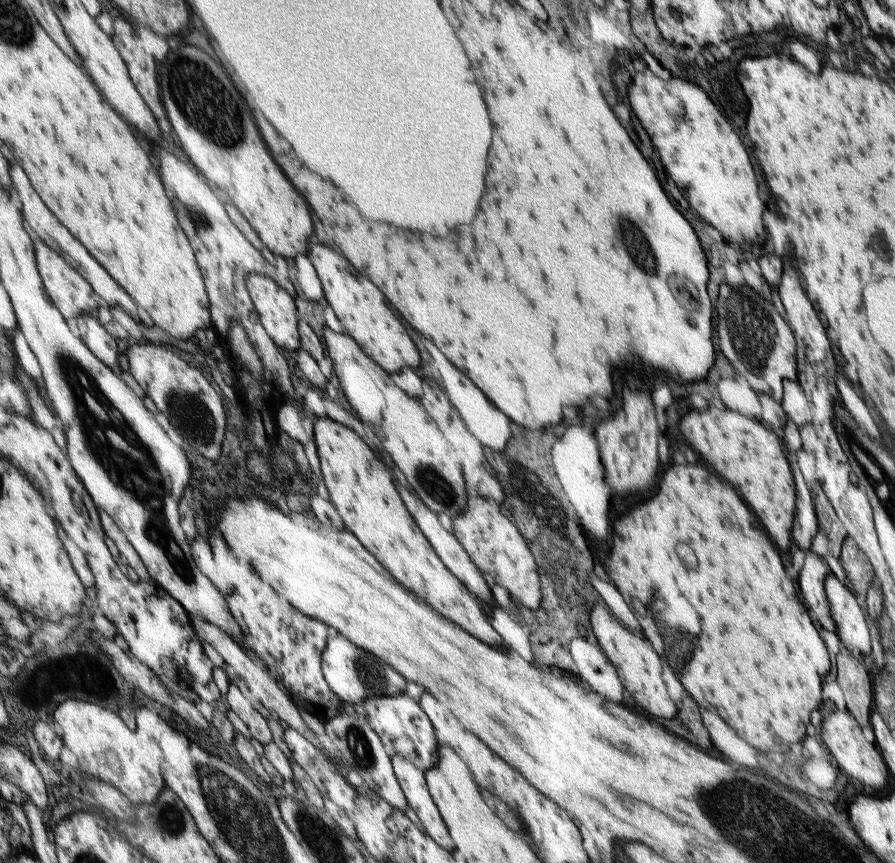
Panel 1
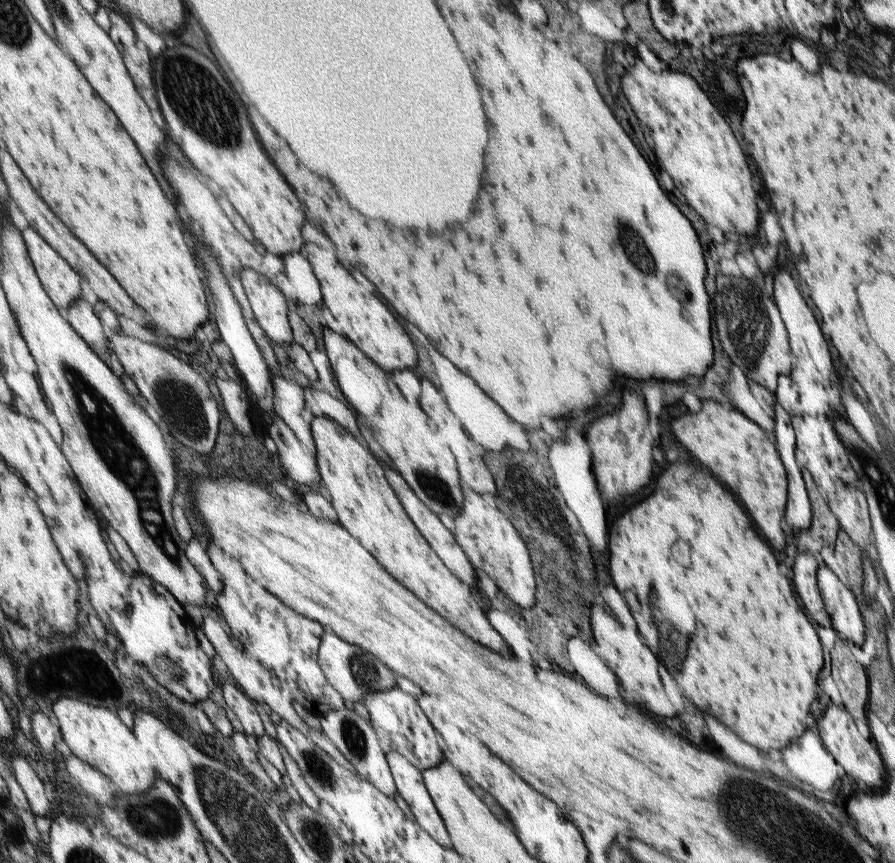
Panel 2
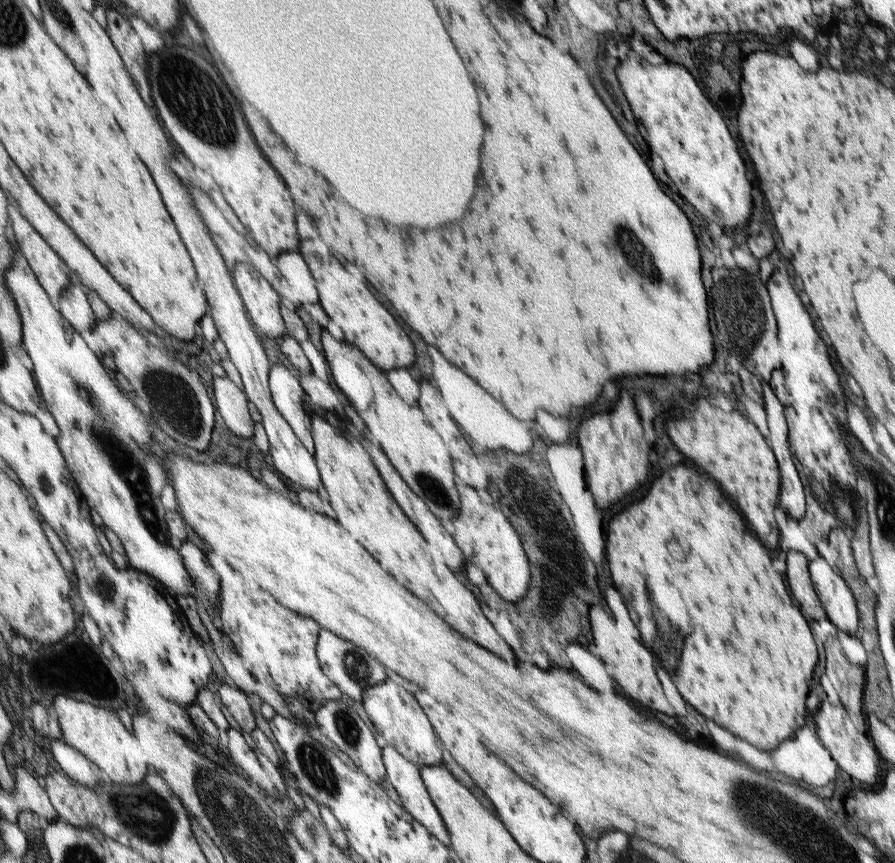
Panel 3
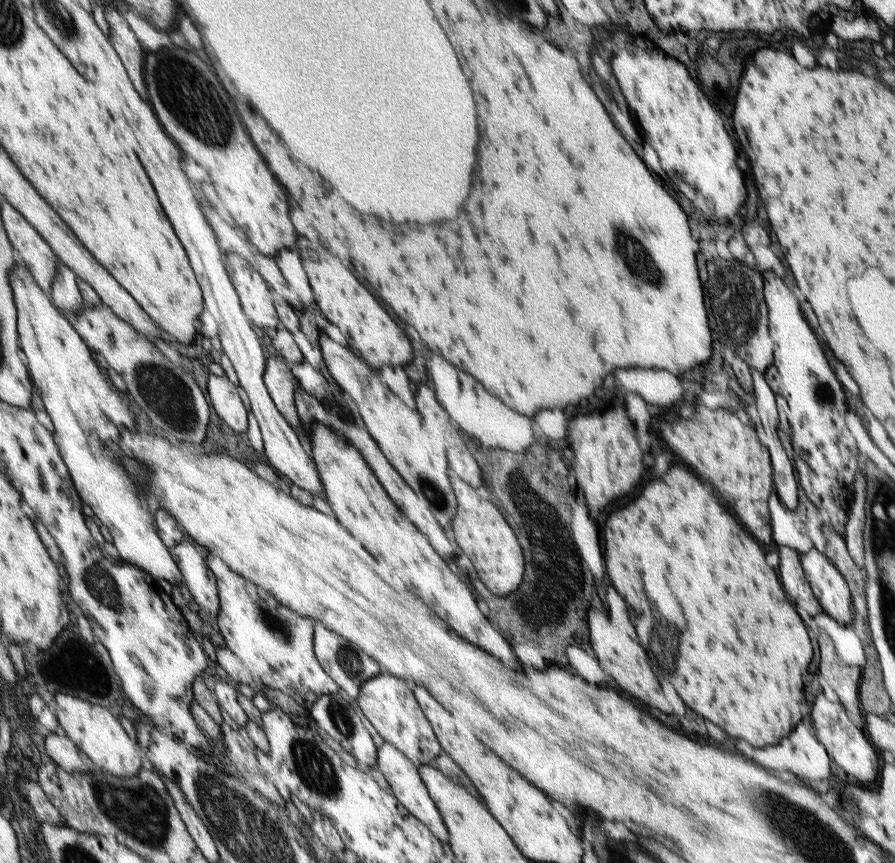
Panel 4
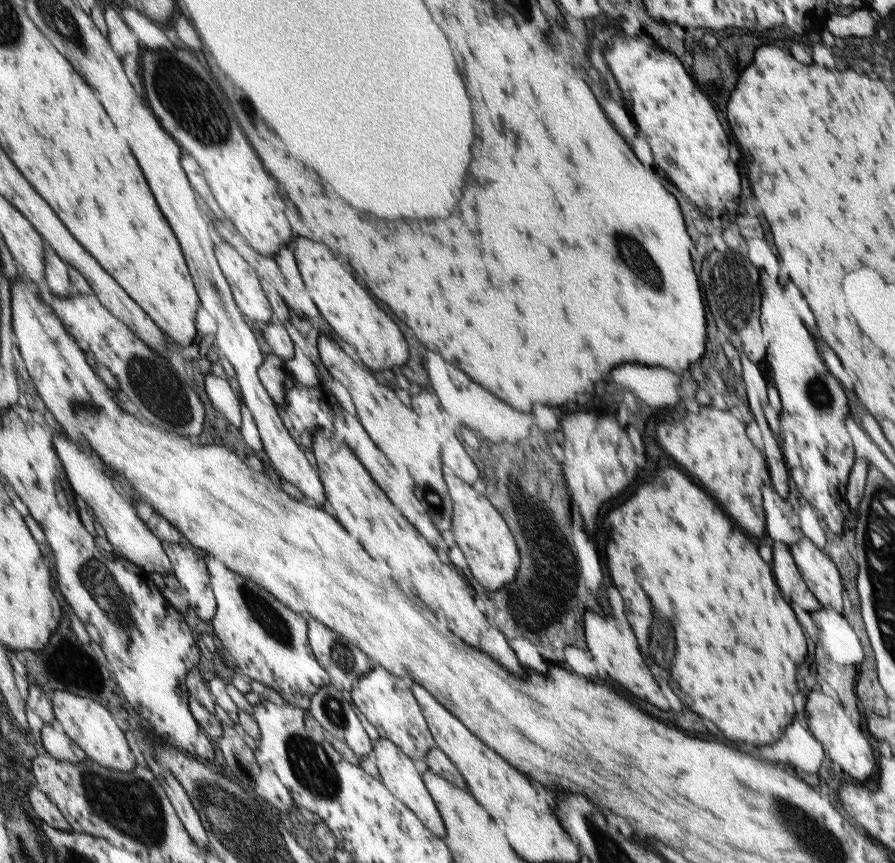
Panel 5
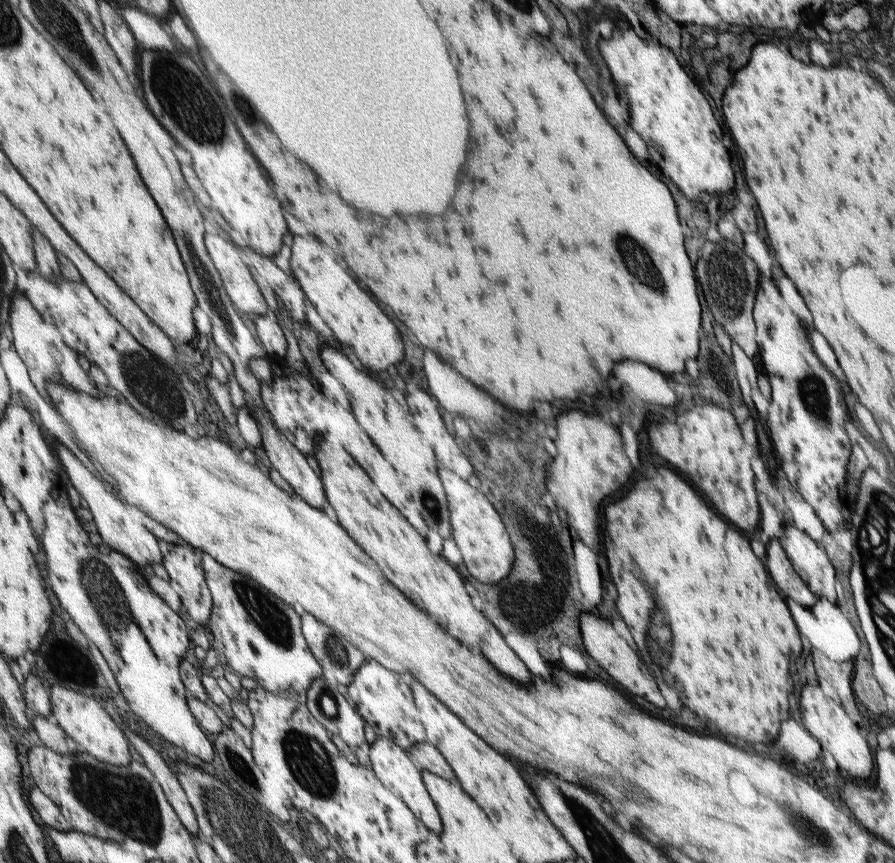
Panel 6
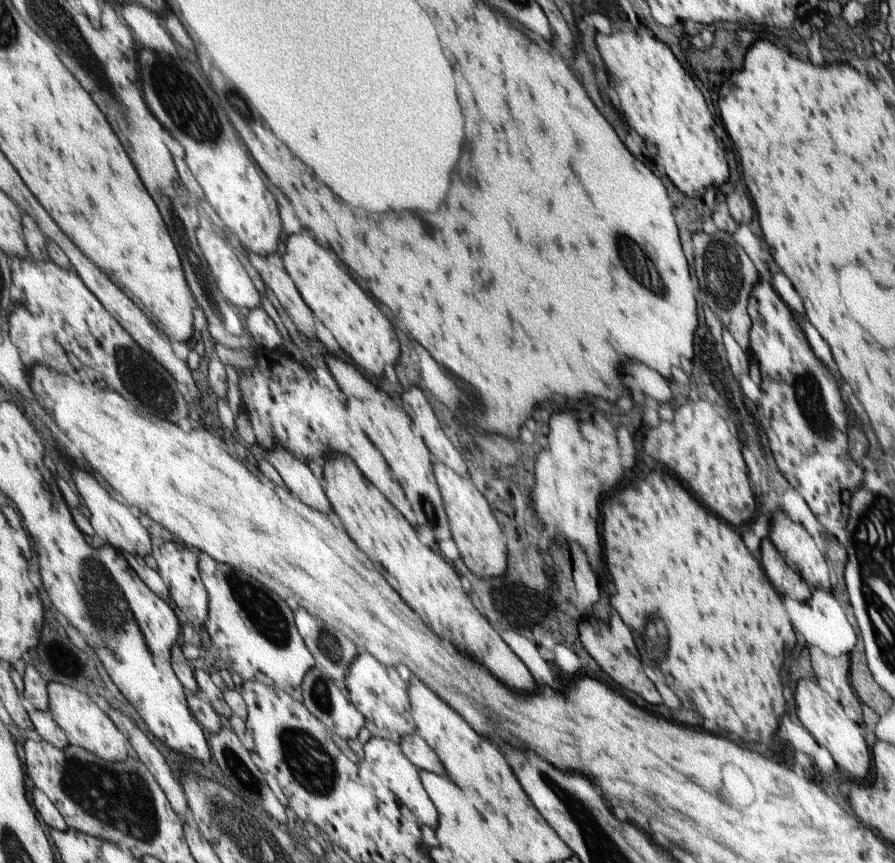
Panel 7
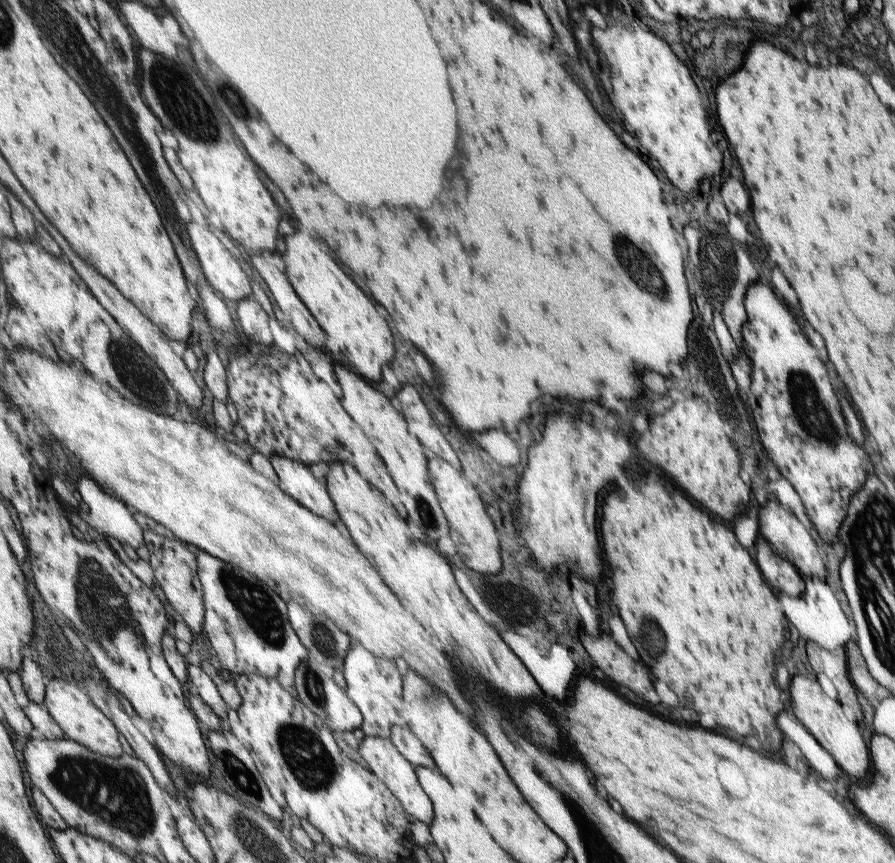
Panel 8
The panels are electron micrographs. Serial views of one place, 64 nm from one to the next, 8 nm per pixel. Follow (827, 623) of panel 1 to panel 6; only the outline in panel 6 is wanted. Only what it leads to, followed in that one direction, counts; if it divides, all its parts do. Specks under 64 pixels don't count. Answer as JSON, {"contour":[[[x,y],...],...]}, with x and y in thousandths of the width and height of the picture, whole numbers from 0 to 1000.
{"contour":[[[861,623],[855,633],[855,654],[857,654],[857,665],[861,672],[866,672],[866,679],[875,691],[888,695],[891,700],[906,705],[914,693],[904,683],[904,679],[888,663],[879,642],[876,640],[870,626]]]}

